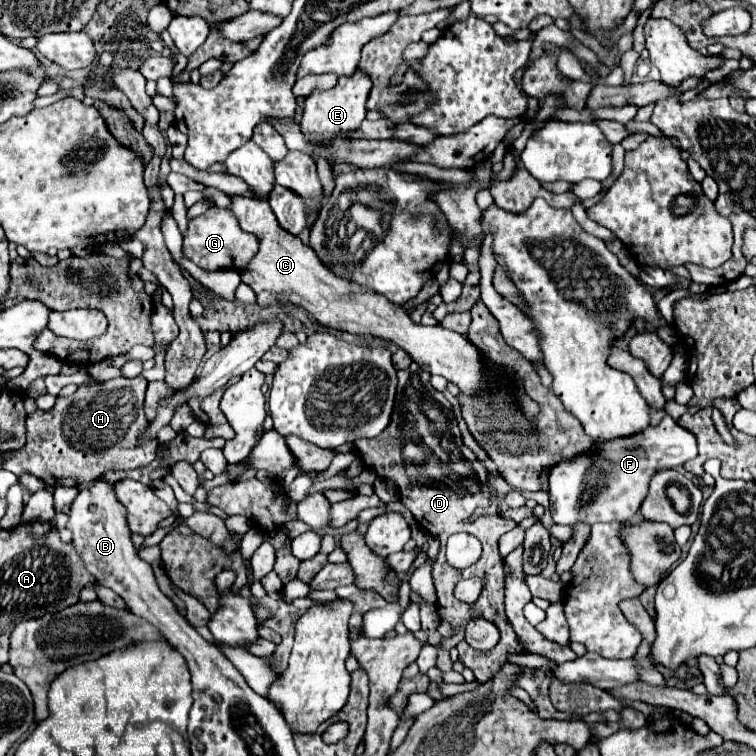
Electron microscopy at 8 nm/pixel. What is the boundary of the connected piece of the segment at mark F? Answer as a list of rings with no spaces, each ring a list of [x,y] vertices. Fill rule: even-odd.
[[[669,414],[659,426],[649,426],[637,436],[613,442],[599,442],[597,456],[585,454],[561,462],[551,470],[549,496],[551,516],[555,524],[573,526],[575,522],[623,522],[633,520],[647,496],[649,480],[657,470],[667,470],[685,464],[697,456],[697,440],[685,432]],[[601,480],[601,484],[597,484]]]

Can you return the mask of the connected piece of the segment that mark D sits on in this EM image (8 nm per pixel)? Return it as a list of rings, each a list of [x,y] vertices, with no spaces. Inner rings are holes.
[[[413,362],[407,370],[399,370],[397,376],[399,376],[399,386],[397,386],[397,398],[389,428],[385,428],[381,436],[375,436],[373,440],[357,440],[353,442],[353,446],[367,468],[375,470],[379,478],[393,480],[397,484],[401,492],[399,498],[411,510],[417,524],[423,526],[429,534],[435,534],[439,538],[441,550],[437,562],[433,564],[433,580],[439,598],[439,610],[449,620],[451,628],[455,626],[465,628],[465,624],[473,620],[471,616],[473,608],[479,608],[483,612],[483,618],[487,618],[499,628],[501,640],[491,652],[481,654],[469,648],[469,644],[465,642],[457,644],[459,662],[465,668],[473,670],[475,680],[483,684],[495,672],[501,670],[501,666],[507,662],[507,654],[521,654],[521,644],[517,640],[517,634],[513,632],[505,616],[505,604],[503,604],[505,574],[503,574],[503,558],[497,550],[497,540],[501,538],[501,534],[513,530],[517,524],[513,520],[509,524],[509,520],[505,520],[503,516],[487,512],[493,486],[487,482],[483,464],[475,458],[475,454],[467,446],[463,446],[451,404],[441,392],[437,392],[429,384],[429,374]],[[455,532],[469,532],[475,538],[479,538],[483,544],[483,554],[477,560],[477,564],[465,570],[455,570],[445,560],[447,538]],[[471,576],[483,578],[485,582],[483,592],[475,604],[461,604],[453,596],[453,588],[459,580]]]

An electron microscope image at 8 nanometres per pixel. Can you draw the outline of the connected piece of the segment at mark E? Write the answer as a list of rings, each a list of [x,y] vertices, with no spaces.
[[[357,70],[351,78],[341,76],[333,90],[313,92],[305,100],[305,110],[303,110],[303,120],[301,120],[301,130],[303,130],[305,140],[309,144],[325,146],[327,142],[331,142],[335,138],[351,138],[351,134],[355,130],[359,130],[361,122],[365,120],[365,114],[367,114],[365,102],[367,102],[369,90],[371,90],[369,76],[365,76],[361,70]]]

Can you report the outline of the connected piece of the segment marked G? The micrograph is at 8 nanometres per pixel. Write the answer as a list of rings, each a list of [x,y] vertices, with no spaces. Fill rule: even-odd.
[[[209,208],[205,214],[197,216],[189,222],[187,236],[183,240],[185,256],[189,256],[197,266],[205,270],[219,270],[219,268],[233,268],[243,270],[245,264],[257,254],[257,238],[243,232],[237,224],[237,218],[225,208]]]

